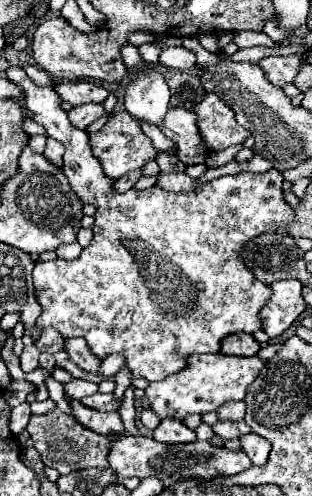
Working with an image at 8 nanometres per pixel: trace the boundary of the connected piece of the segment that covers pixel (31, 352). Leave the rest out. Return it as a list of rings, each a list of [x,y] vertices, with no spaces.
[[[24,333],[22,341],[24,341],[24,351],[22,351],[22,355],[20,355],[22,371],[30,373],[30,371],[38,369],[38,355],[40,355],[40,351],[34,347],[34,339],[30,337],[30,333]]]

